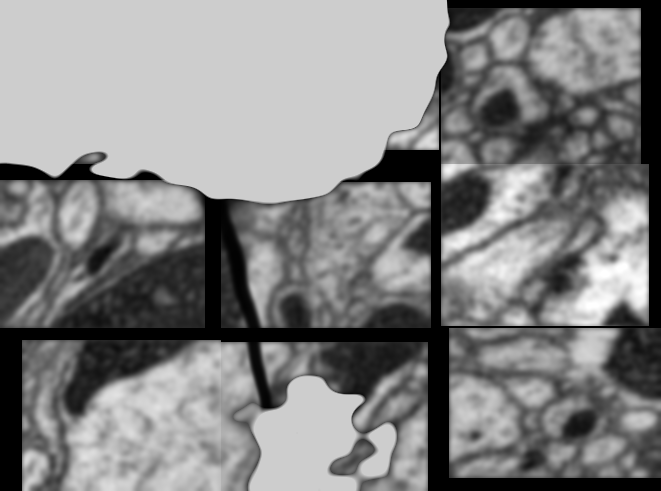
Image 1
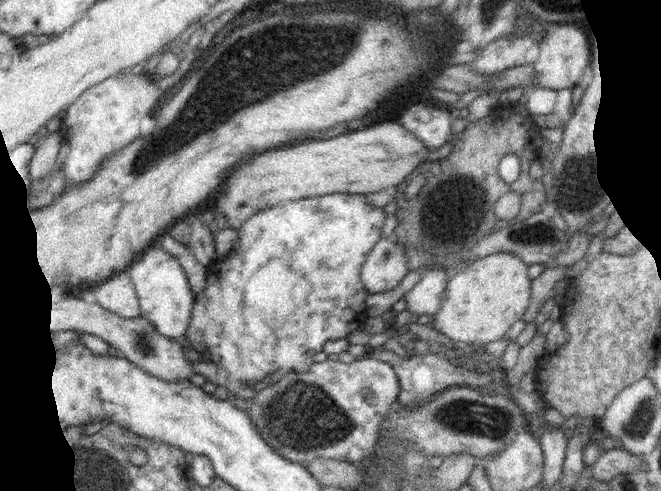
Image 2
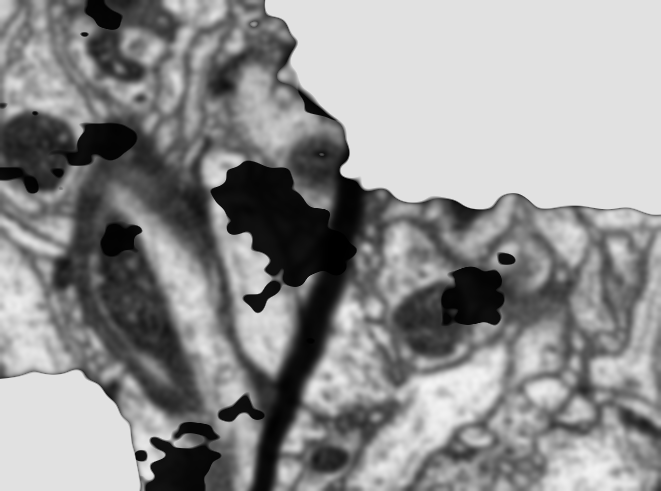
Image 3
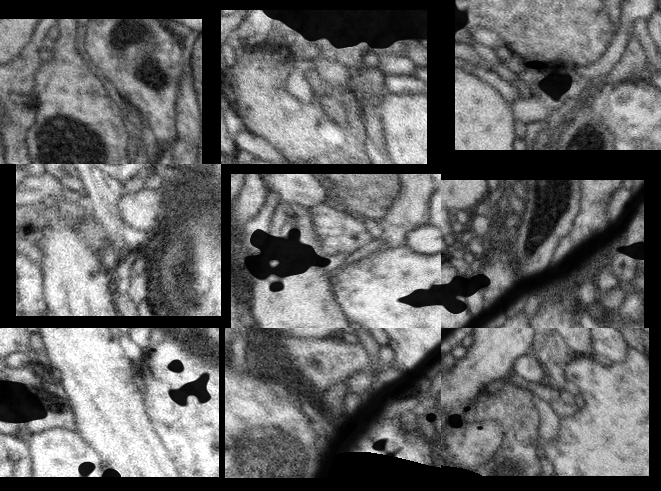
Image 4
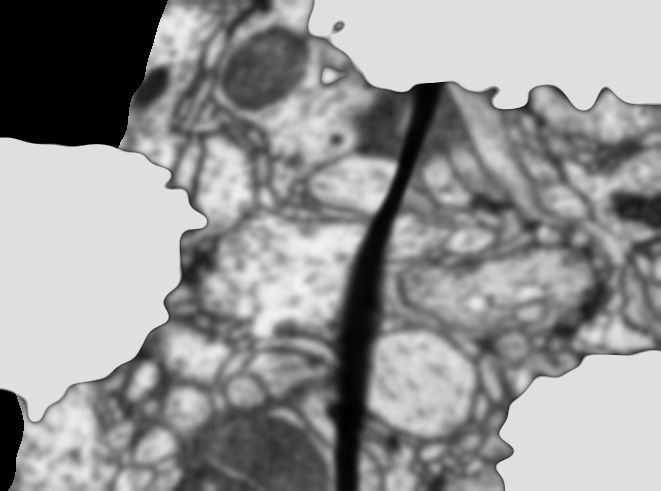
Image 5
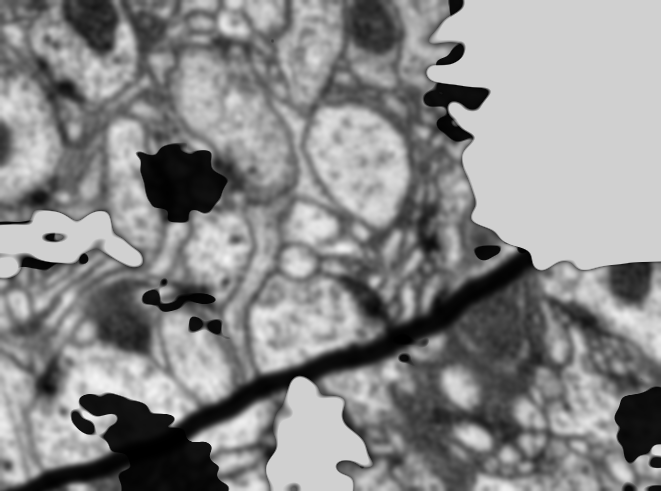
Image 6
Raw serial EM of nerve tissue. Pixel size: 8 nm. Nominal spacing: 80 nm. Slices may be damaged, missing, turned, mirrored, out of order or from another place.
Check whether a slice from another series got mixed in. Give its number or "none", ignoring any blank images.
1

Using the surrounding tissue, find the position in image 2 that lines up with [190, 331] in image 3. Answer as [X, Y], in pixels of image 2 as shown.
[233, 120]

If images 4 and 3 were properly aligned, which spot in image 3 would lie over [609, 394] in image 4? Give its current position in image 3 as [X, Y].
[576, 460]

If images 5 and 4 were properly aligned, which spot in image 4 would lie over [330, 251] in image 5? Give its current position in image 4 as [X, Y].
[412, 325]

